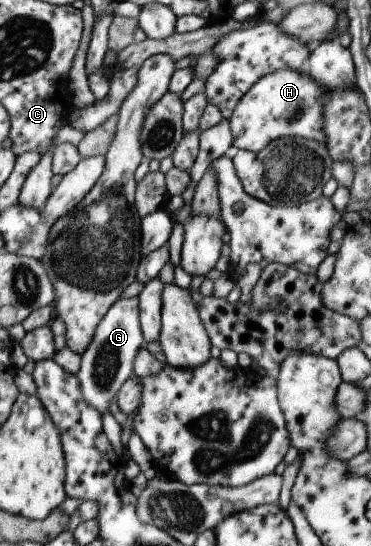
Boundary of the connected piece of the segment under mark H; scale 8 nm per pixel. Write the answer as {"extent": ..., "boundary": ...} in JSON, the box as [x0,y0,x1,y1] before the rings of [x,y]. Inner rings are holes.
{"extent":[227,68,326,152],"boundary":[[[283,68],[261,76],[239,98],[227,119],[232,146],[250,152],[263,150],[269,142],[279,138],[305,138],[326,142],[323,134],[323,94],[325,90],[311,76],[300,71]]]}

